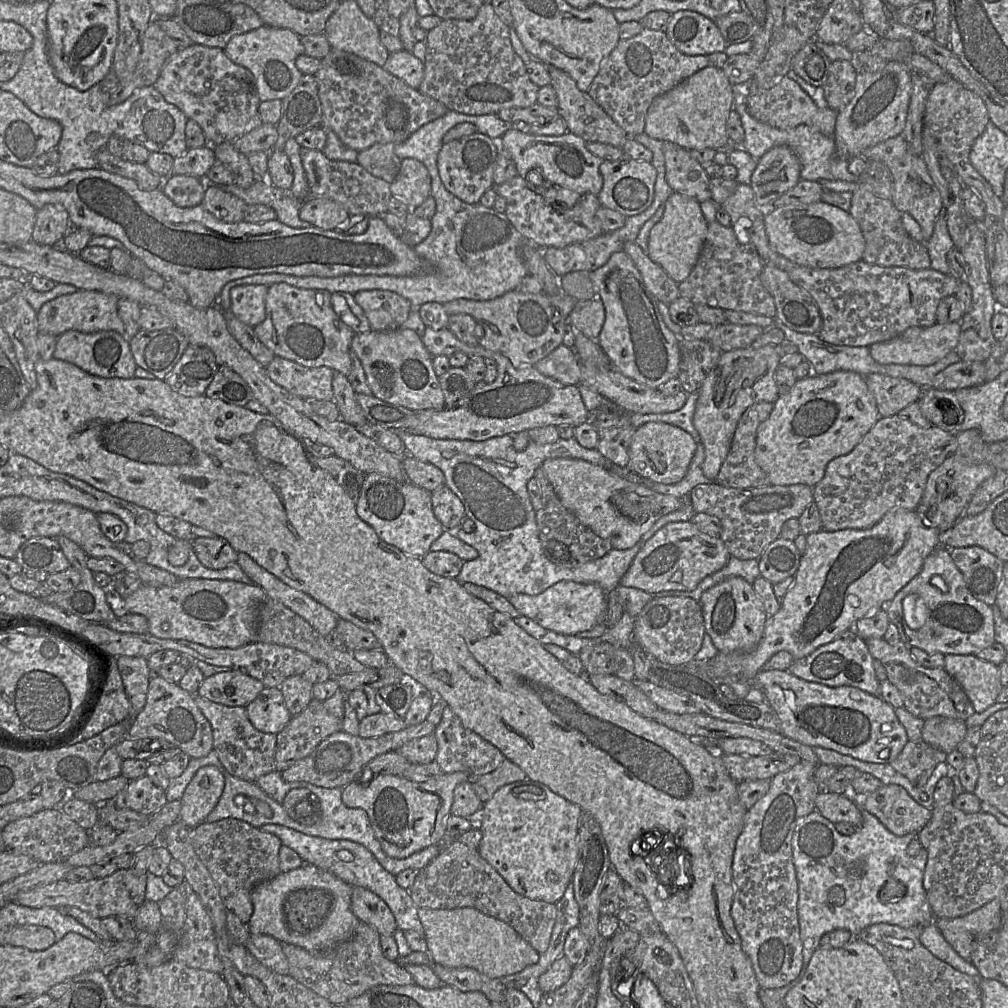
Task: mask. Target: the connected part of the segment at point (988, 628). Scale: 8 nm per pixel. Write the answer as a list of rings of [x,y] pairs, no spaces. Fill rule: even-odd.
[[[943,545],[937,547],[925,559],[920,572],[909,581],[883,608],[889,622],[898,629],[900,640],[908,647],[916,647],[929,654],[942,653],[975,655],[995,642],[994,617],[992,607],[976,599],[969,591],[964,576],[954,564],[950,550]],[[934,576],[940,576],[947,591],[942,592],[931,584]],[[915,595],[914,611],[924,614],[924,623],[918,629],[911,629],[904,618],[903,600]]]

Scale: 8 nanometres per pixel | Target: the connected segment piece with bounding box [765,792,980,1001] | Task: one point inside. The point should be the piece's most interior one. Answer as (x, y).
(841, 878)

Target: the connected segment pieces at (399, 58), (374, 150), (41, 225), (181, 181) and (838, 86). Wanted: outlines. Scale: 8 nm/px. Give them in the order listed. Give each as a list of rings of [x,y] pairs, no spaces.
[[[400,50],[391,53],[384,68],[414,89],[419,89],[425,75],[424,62],[412,51]]]
[[[376,143],[358,152],[357,163],[373,176],[392,183],[399,173],[402,160],[395,154],[396,143]]]
[[[44,205],[36,211],[31,241],[40,245],[57,246],[71,227],[68,212],[64,207]]]
[[[171,174],[163,180],[161,189],[175,205],[189,208],[202,203],[206,187],[200,178]]]
[[[833,61],[824,84],[824,97],[829,107],[835,111],[843,109],[854,97],[856,71],[851,61]]]

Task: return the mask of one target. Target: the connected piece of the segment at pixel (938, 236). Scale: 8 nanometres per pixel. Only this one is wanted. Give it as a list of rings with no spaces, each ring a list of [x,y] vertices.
[[[944,210],[936,220],[932,237],[925,242],[931,260],[930,268],[944,274],[949,273],[947,264],[947,253],[954,247],[953,240],[949,234]]]

